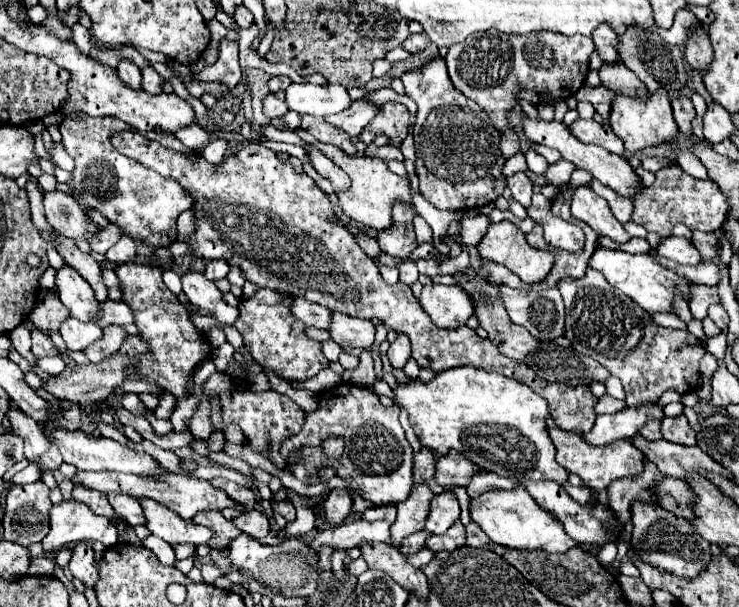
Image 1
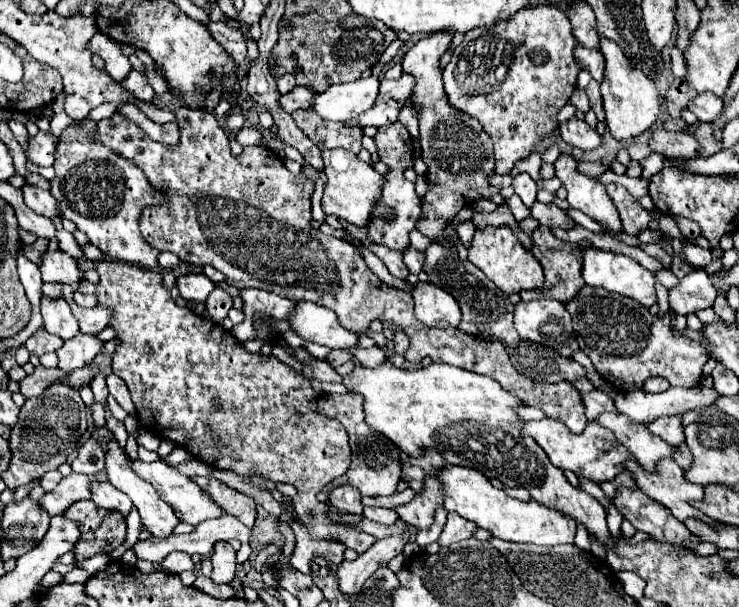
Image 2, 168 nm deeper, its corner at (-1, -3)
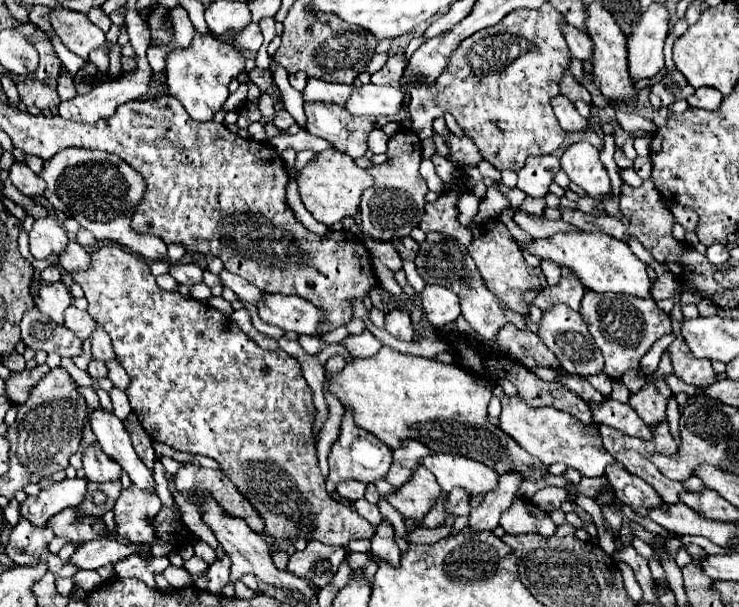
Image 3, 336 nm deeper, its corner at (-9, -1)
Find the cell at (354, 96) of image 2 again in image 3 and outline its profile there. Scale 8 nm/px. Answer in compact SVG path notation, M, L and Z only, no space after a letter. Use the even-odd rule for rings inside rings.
M374 83L360 85L352 91L350 99L344 103L350 115L396 115L402 109L402 93L398 87L382 87Z

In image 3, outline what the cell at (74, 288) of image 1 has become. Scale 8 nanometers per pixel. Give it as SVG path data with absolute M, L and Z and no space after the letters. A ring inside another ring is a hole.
M54 215L34 221L34 227L30 231L30 253L36 259L48 261L52 255L56 255L56 261L50 263L50 267L58 267L60 255L66 251L66 245L68 245L68 235L60 227Z

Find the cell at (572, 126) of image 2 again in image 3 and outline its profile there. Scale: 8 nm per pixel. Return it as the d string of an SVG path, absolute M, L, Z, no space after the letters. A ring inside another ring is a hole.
M558 95L558 97L554 97L554 99L556 99L556 101L552 103L552 107L554 107L554 113L556 113L558 121L560 121L560 127L562 127L566 133L586 133L586 129L588 129L588 119L584 119L584 117L576 111L576 107L572 105L572 101L566 99L566 97L562 97L562 95Z

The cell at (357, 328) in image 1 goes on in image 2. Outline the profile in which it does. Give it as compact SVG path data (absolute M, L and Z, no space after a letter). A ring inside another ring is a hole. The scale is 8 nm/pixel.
M298 301L294 313L290 313L286 321L290 323L290 329L302 339L332 349L356 347L358 341L358 335L338 325L338 319L334 313L330 313L330 309L322 309L310 301Z

